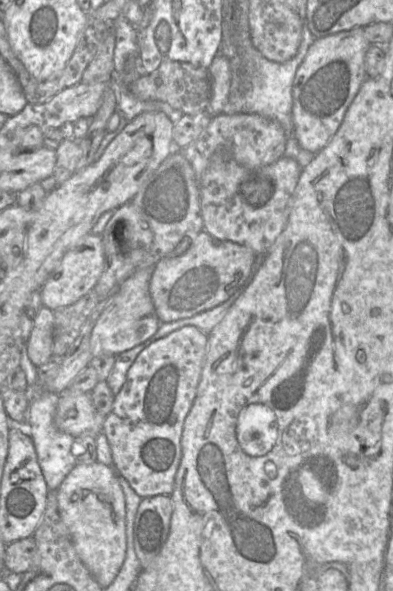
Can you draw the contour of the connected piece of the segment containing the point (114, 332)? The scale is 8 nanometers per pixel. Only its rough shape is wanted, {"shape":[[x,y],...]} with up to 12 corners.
{"shape":[[154,266],[124,280],[91,333],[94,357],[152,337]]}

